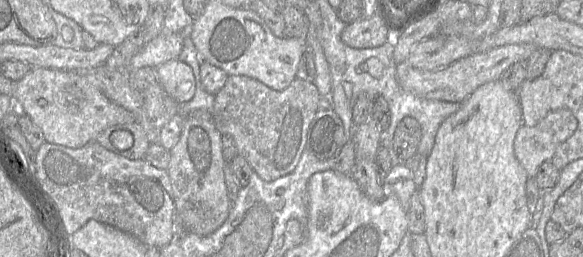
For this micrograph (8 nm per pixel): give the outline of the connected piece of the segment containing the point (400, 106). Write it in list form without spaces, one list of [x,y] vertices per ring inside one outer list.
[[[390,61],[390,66],[386,66],[386,72],[384,71],[384,66],[383,66],[382,76],[379,78],[376,78],[373,75],[370,75],[368,72],[362,73],[361,71],[359,71],[359,67],[358,67],[358,72],[357,72],[357,68],[355,68],[354,75],[353,75],[353,71],[352,71],[352,77],[350,78],[351,80],[353,80],[353,83],[354,83],[354,85],[351,84],[352,109],[353,109],[353,106],[354,106],[354,104],[355,104],[355,102],[360,94],[382,96],[386,99],[386,101],[388,103],[388,106],[390,109],[390,126],[387,127],[386,129],[383,129],[383,131],[381,132],[381,145],[389,150],[390,155],[391,155],[391,159],[393,161],[393,165],[407,162],[407,161],[401,160],[394,153],[393,146],[392,146],[393,136],[394,136],[394,131],[396,129],[396,126],[404,117],[410,116],[410,117],[413,117],[413,118],[418,120],[418,122],[421,126],[421,140],[420,140],[420,144],[418,146],[417,153],[424,156],[424,157],[427,157],[431,153],[432,148],[434,146],[435,136],[436,136],[436,133],[438,131],[438,128],[444,122],[444,120],[446,120],[449,116],[454,114],[459,108],[459,104],[456,102],[425,99],[425,98],[418,97],[410,92],[405,91],[399,85],[399,83],[397,81],[396,68],[397,68],[397,64],[395,64],[393,61]]]

